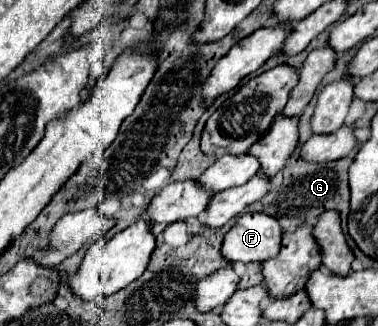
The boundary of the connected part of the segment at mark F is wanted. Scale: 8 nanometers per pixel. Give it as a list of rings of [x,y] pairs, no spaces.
[[[243,213],[225,233],[221,253],[231,263],[267,261],[281,249],[279,221],[265,213]]]

